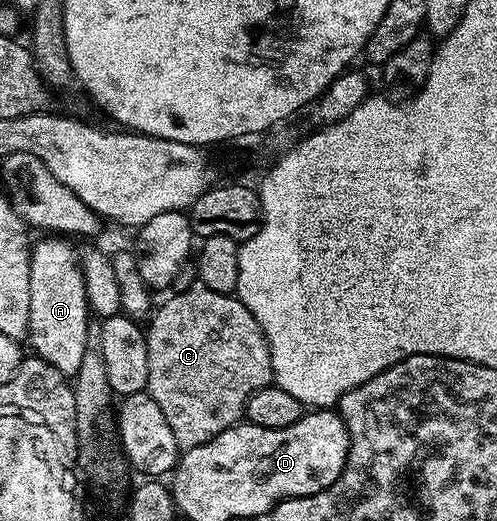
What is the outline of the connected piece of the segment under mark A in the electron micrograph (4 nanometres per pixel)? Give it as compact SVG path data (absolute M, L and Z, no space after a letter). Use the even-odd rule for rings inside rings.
M41 237L41 239L32 244L33 252L31 253L31 321L29 322L29 337L27 340L28 346L33 346L32 354L49 362L55 369L62 372L66 377L76 376L79 365L83 365L83 353L87 349L87 331L91 320L91 312L89 310L89 298L85 292L85 275L81 272L81 261L79 251L72 247L70 240L65 237Z

